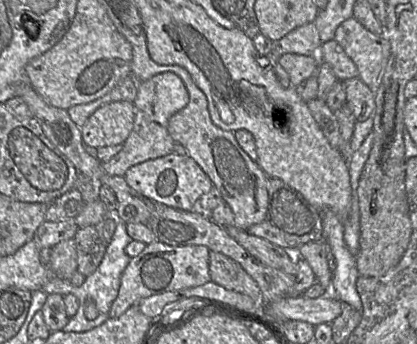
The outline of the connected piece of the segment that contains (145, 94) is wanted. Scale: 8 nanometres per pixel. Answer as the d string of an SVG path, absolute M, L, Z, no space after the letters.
M173 72L158 73L147 80L139 81L137 95L133 101L133 128L121 150L109 161L102 163L105 172L112 176L124 176L133 165L173 152L175 142L168 132L168 121L173 114L184 108L188 101L189 94L182 79Z

